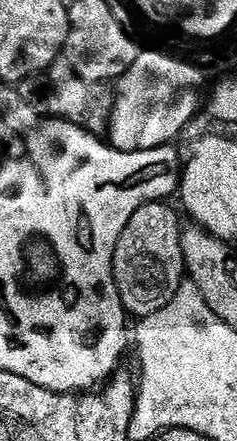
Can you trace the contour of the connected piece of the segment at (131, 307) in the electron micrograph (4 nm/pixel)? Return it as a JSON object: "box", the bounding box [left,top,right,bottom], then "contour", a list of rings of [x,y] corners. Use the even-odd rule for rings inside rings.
{"box":[112,202,185,317],"contour":[[[157,202],[143,204],[134,210],[134,218],[126,222],[126,230],[122,230],[116,243],[112,273],[120,301],[129,317],[158,314],[158,310],[171,302],[181,284],[185,283],[181,213],[176,213],[170,205],[168,202]]]}

